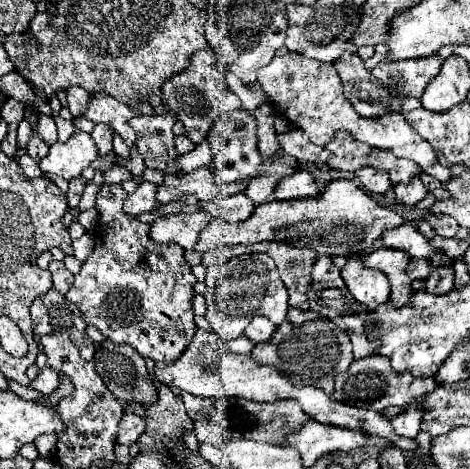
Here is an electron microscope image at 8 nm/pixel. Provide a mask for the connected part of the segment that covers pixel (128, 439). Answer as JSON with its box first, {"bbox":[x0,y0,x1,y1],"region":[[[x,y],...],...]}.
{"bbox":[117,412,145,446],"region":[[[125,412],[121,422],[119,422],[119,438],[117,442],[119,444],[125,444],[125,446],[131,446],[139,440],[139,436],[145,432],[145,420],[135,416],[133,412]]]}

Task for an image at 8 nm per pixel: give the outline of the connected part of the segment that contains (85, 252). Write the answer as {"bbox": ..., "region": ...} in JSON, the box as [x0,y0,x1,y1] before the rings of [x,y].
{"bbox":[73,232,91,262],"region":[[[85,232],[81,238],[73,240],[73,250],[75,250],[75,258],[79,262],[85,262],[89,258],[89,254],[91,254],[91,234]]]}

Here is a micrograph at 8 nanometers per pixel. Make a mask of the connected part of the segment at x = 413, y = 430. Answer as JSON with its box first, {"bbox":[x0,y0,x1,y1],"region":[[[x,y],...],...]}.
{"bbox":[391,402,423,436],"region":[[[415,402],[415,404],[411,404],[407,410],[401,410],[391,422],[393,422],[393,428],[395,428],[395,432],[399,434],[399,436],[417,436],[417,432],[419,432],[419,426],[421,426],[421,420],[423,420],[423,412],[421,412],[423,408]]]}

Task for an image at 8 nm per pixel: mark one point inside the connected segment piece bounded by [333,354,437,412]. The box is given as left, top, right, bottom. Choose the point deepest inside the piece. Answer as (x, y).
(370, 383)

